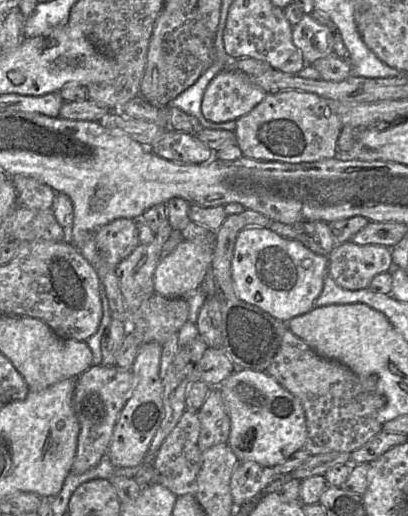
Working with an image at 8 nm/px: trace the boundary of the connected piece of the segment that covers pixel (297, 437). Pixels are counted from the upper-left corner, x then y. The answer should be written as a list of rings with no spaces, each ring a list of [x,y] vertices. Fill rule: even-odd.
[[[236,369],[218,386],[230,418],[228,445],[238,461],[254,461],[266,467],[273,467],[286,461],[293,453],[304,448],[307,426],[301,402],[266,372],[250,369]],[[251,437],[246,449],[244,440]]]

